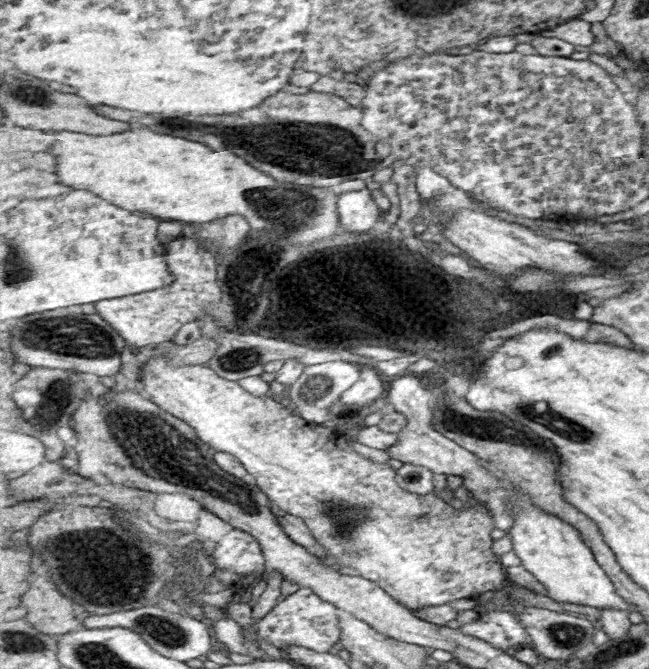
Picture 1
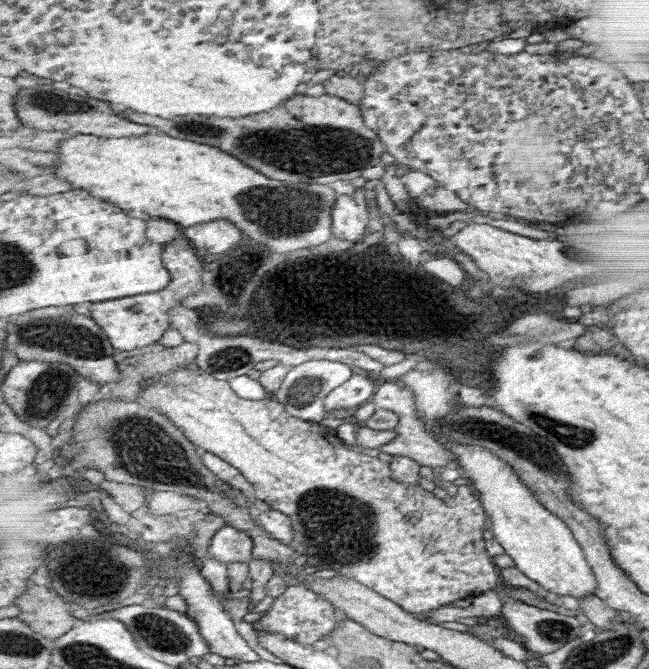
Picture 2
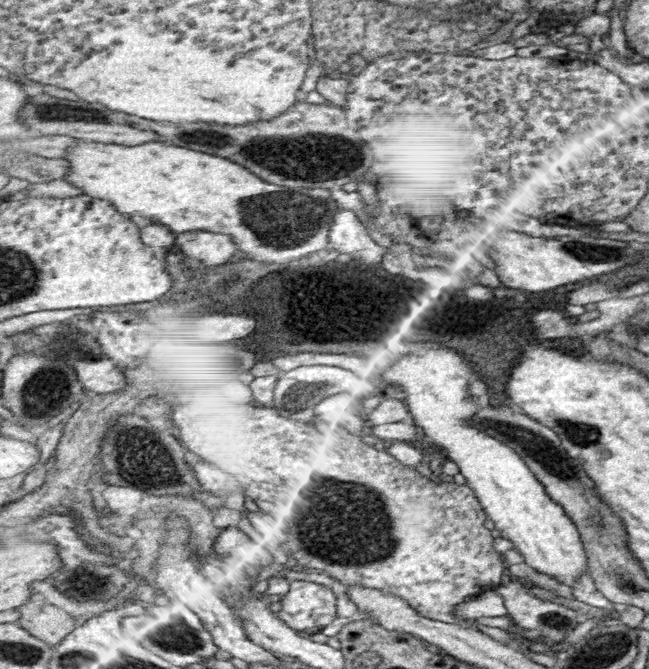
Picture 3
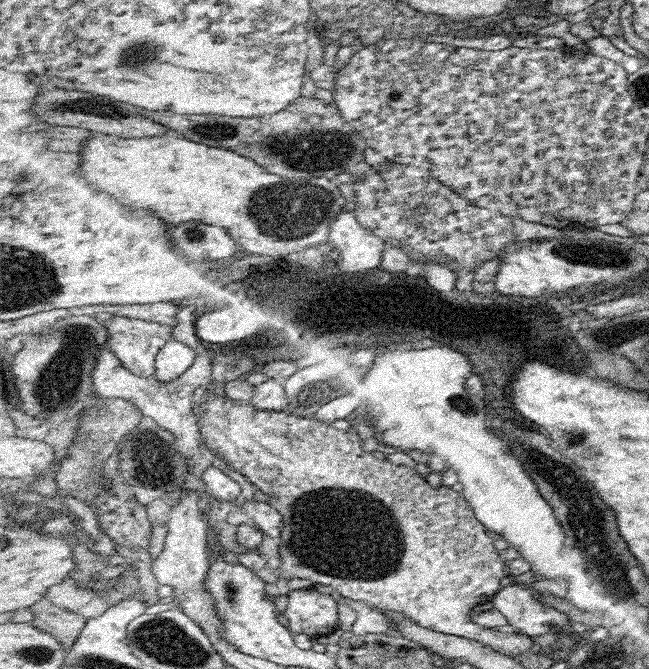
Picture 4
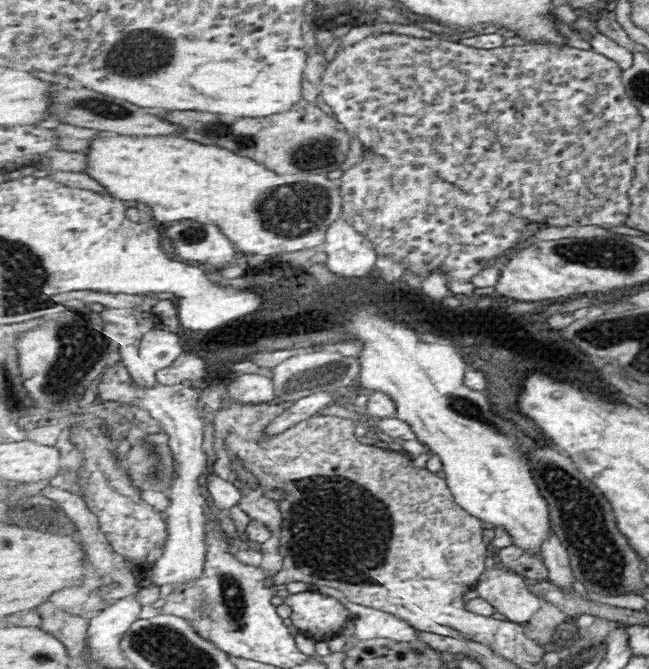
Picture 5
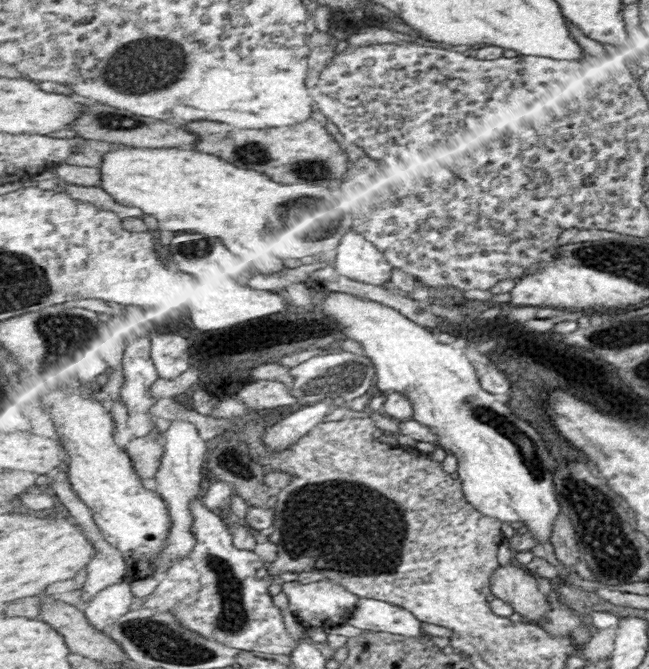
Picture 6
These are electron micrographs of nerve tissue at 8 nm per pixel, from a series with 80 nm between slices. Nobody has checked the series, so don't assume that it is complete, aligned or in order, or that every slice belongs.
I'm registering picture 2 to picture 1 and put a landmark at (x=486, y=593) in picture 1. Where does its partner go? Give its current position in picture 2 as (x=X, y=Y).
(x=476, y=592)

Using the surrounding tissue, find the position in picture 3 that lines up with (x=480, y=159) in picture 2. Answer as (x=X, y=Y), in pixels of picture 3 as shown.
(x=475, y=164)

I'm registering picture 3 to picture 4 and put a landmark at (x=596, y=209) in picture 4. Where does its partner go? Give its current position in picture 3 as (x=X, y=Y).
(x=606, y=209)

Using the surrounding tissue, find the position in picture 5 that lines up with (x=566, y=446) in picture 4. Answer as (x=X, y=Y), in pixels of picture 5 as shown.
(x=562, y=444)

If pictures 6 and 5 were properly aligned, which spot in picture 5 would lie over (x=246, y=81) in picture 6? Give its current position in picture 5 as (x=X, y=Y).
(x=243, y=70)

